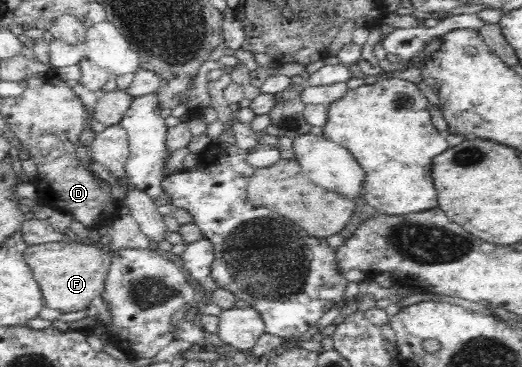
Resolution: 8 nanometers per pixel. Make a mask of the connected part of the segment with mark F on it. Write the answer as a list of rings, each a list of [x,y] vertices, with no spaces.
[[[63,241],[28,245],[23,258],[41,287],[44,304],[61,312],[84,310],[97,296],[101,297],[113,260],[104,248]]]

